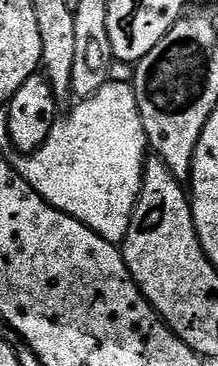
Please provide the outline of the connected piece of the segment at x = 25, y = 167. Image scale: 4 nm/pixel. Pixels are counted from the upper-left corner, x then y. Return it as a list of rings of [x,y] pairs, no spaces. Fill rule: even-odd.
[[[111,79],[94,97],[79,100],[77,104],[67,115],[66,122],[64,117],[61,123],[55,124],[48,140],[35,153],[23,156],[16,168],[52,208],[84,223],[105,241],[121,243],[126,240],[130,220],[134,218],[134,207],[142,196],[142,168],[148,156],[148,142],[136,91],[129,80]]]

